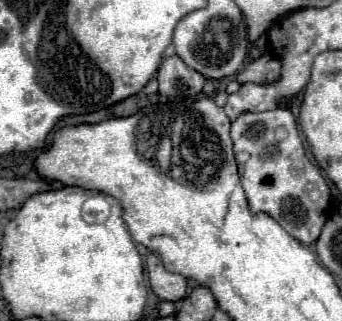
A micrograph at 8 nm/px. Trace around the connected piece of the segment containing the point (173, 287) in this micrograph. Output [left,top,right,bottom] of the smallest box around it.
[146,253,186,301]

